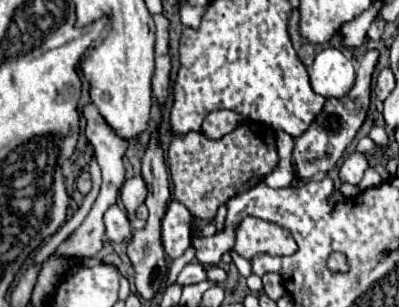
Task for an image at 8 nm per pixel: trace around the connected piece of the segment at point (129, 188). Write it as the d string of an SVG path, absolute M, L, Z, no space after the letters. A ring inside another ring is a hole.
M135 175L125 181L125 185L121 189L121 201L123 201L123 205L127 209L127 217L131 221L137 219L135 211L139 205L143 205L145 195L147 195L147 187L145 187L145 181L141 179L141 175Z

